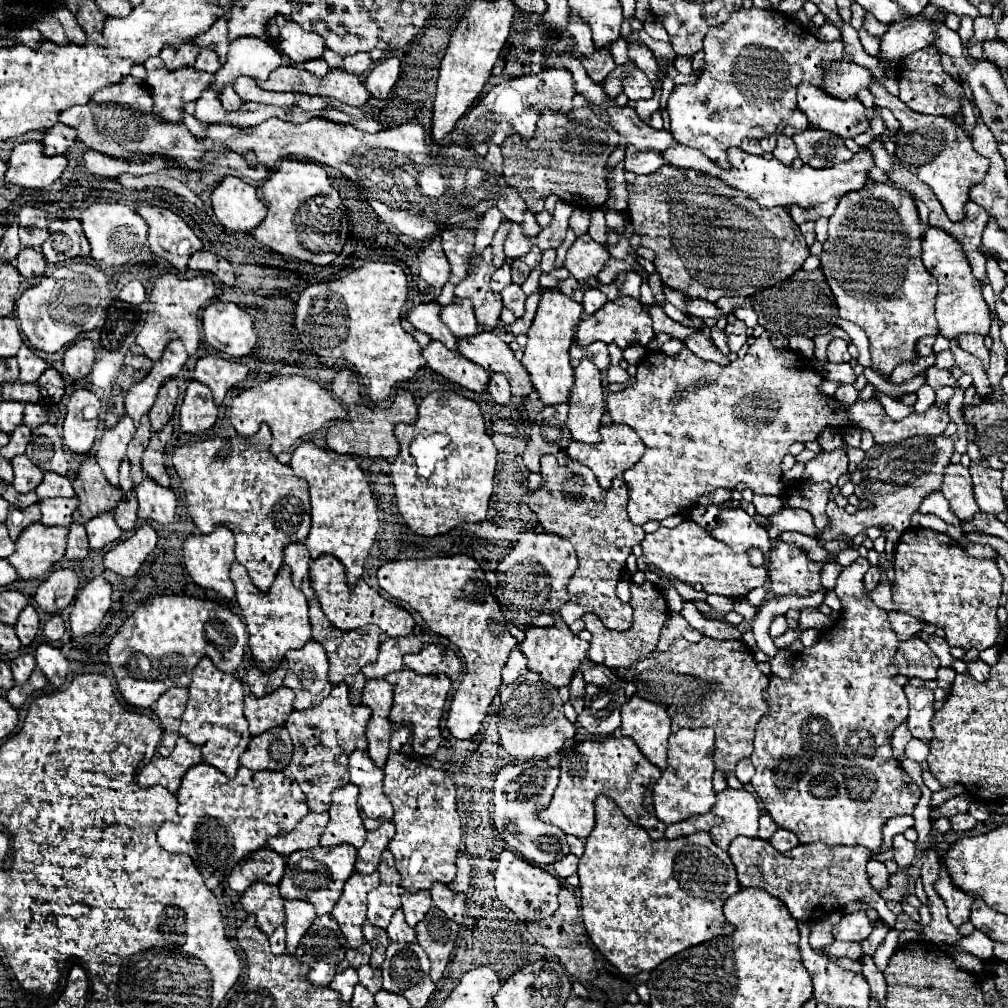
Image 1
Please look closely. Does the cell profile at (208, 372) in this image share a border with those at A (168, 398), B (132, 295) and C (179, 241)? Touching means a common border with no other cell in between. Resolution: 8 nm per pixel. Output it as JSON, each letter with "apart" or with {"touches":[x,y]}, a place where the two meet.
{"A":"apart","B":"apart","C":"apart"}

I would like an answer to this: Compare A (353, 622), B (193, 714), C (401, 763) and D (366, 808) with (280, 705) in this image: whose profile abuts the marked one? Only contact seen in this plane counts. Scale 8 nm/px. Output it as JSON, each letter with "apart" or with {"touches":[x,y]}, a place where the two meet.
{"A":"apart","B":{"touches":[245,716]},"C":"apart","D":"apart"}

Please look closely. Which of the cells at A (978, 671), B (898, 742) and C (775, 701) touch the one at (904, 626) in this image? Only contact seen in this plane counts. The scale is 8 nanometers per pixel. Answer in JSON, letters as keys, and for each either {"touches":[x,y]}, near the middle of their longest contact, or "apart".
{"A":"apart","B":"apart","C":{"touches":[891,626]}}

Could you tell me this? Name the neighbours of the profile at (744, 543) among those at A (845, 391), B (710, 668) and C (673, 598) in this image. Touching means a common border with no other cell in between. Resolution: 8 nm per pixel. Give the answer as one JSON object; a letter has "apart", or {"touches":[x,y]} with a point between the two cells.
{"A":"apart","B":"apart","C":"apart"}

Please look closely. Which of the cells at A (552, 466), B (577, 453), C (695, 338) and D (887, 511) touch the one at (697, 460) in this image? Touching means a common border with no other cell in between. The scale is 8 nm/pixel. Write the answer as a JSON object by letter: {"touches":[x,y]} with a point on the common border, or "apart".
{"A":{"touches":[628,502]},"B":{"touches":[639,437]},"C":{"touches":[705,360]},"D":{"touches":[908,437]}}

